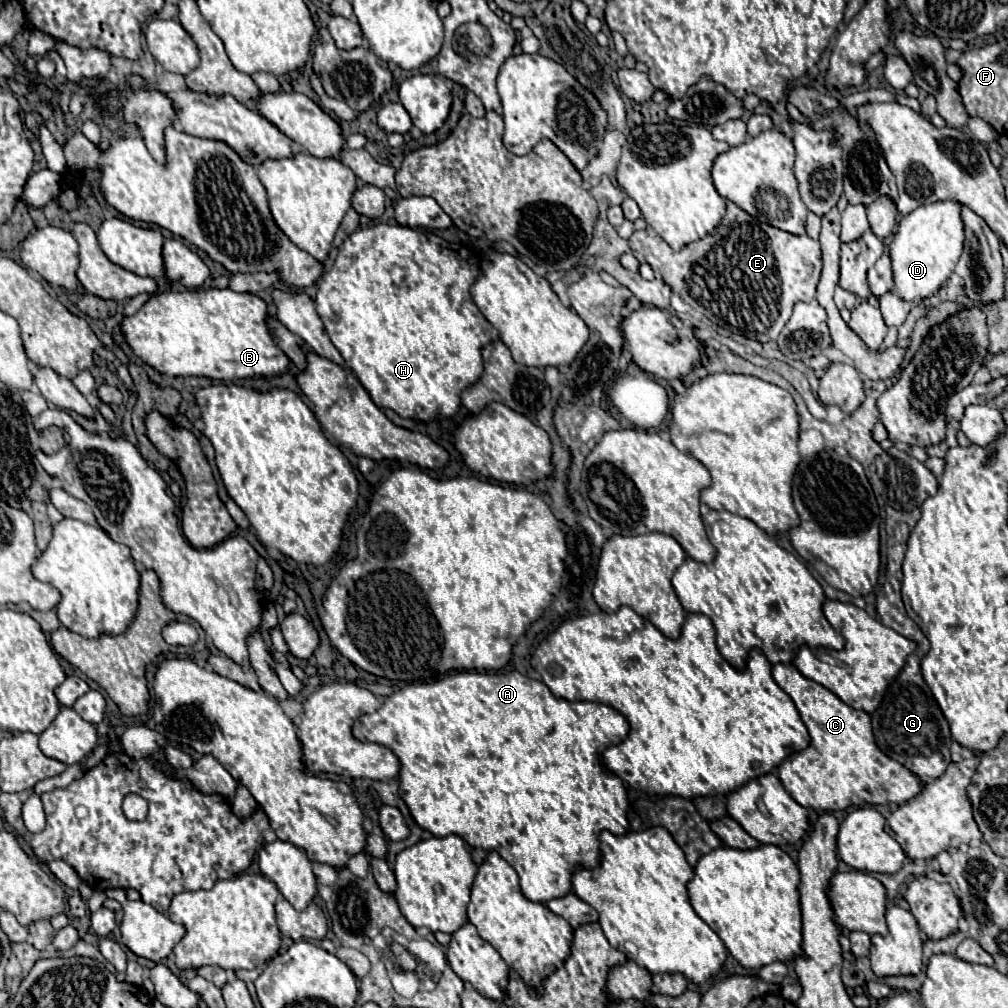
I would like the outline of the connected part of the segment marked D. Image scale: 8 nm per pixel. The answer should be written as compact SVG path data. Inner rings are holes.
M956 200L922 204L914 212L906 214L896 226L896 234L890 242L894 292L910 302L918 302L922 298L932 296L952 274L962 254L962 240L964 240L962 204Z

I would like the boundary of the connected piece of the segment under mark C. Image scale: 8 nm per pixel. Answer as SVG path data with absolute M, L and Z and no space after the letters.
M776 664L772 668L776 684L794 700L808 732L810 746L788 756L778 766L778 778L786 792L800 804L818 812L836 812L850 806L906 804L922 792L922 782L914 772L890 760L876 744L870 716L844 704L834 692L800 674L794 664Z

